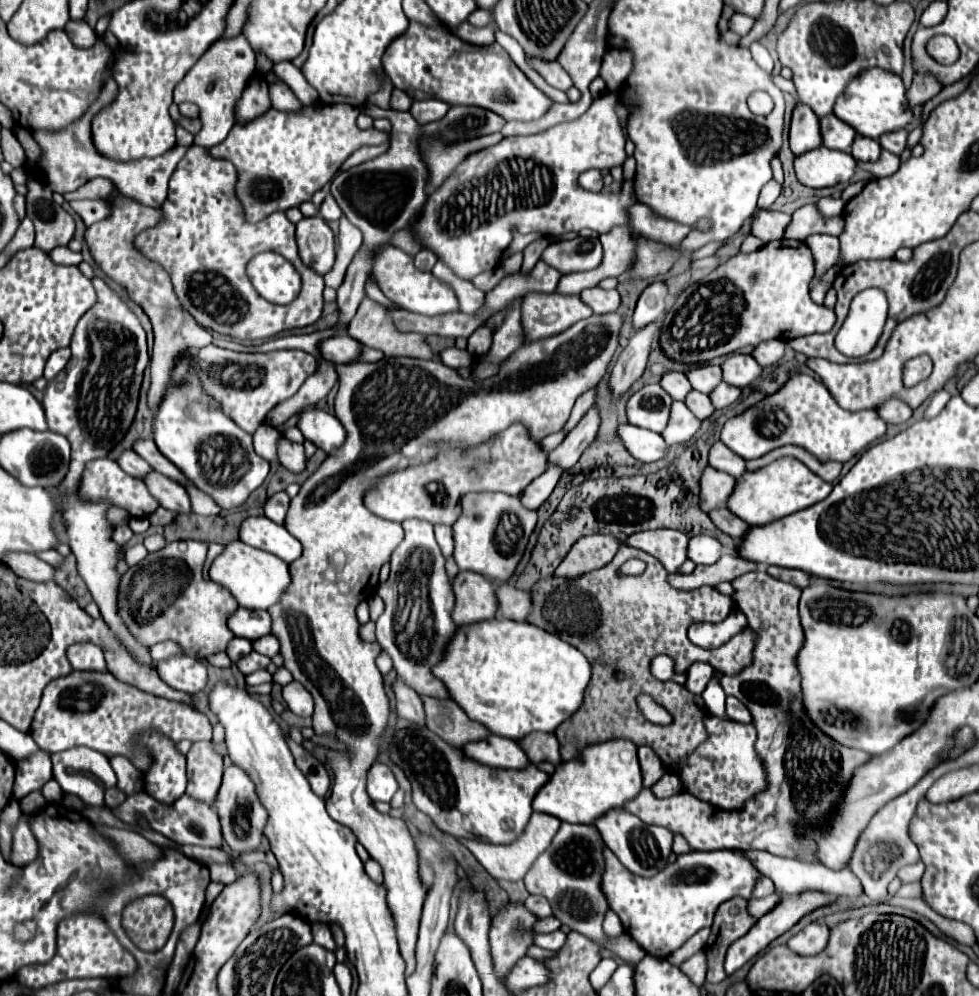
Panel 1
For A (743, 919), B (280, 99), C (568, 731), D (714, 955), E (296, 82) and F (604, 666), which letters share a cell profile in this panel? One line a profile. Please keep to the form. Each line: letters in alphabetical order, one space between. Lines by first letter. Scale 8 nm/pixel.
A D
B
C F
E

